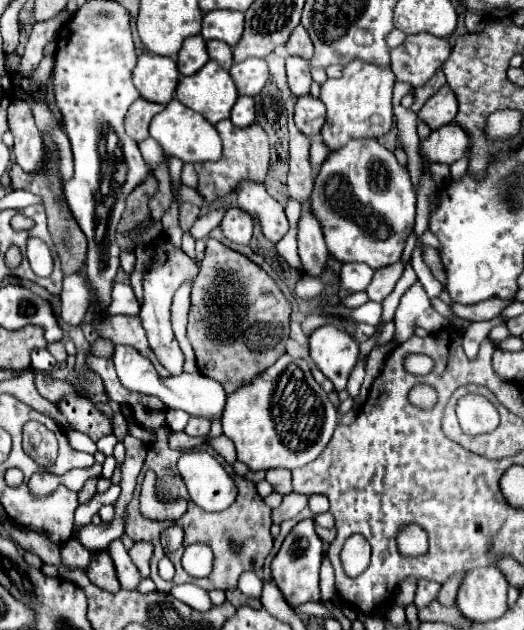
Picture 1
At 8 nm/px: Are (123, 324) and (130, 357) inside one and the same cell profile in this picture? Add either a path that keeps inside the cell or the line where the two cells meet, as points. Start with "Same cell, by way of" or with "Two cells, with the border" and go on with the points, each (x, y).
Two cells, with the border (112, 342), (136, 347), (146, 358), (151, 360), (159, 376), (163, 378), (170, 377)

